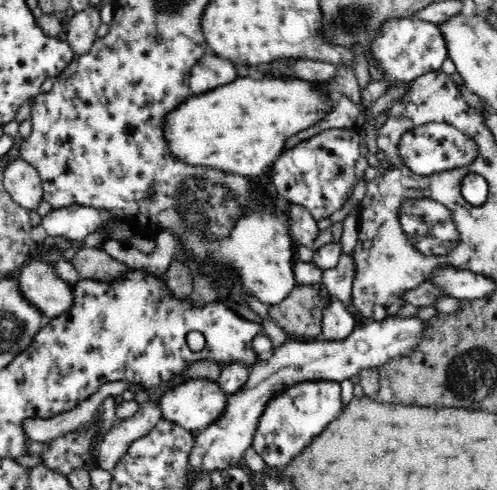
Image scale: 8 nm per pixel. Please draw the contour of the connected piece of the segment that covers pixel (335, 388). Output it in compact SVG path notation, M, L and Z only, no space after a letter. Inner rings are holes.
M304 379L282 387L266 401L251 448L263 456L268 468L282 468L340 414L342 406L342 386L334 379Z

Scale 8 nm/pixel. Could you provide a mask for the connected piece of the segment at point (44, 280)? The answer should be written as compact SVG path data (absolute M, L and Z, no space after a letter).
M31 260L11 276L17 281L20 296L44 318L54 318L69 309L71 284L54 273L54 266Z

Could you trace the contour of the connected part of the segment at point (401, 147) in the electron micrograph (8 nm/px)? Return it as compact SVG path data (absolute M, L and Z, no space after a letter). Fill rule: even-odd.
M428 122L412 127L399 136L397 155L415 175L434 175L442 170L454 170L475 162L480 156L479 142L456 126L444 122Z

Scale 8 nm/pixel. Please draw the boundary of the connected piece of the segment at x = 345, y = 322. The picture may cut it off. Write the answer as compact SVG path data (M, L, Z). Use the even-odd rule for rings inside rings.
M330 295L330 302L322 311L322 339L343 339L356 327L356 315L350 313L344 301Z

